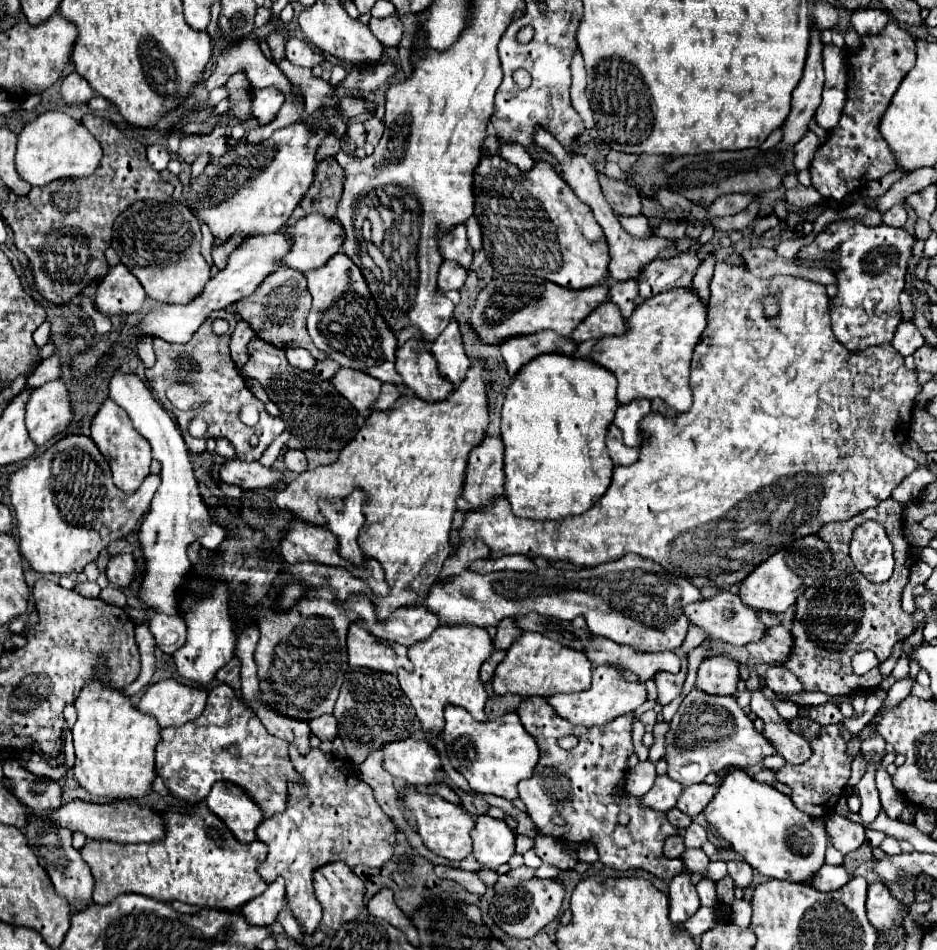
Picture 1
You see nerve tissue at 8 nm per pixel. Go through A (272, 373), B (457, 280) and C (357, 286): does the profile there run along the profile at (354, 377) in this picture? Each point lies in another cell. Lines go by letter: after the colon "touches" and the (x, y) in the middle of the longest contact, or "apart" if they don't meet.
A: touches (344, 397)
B: apart
C: touches (363, 372)

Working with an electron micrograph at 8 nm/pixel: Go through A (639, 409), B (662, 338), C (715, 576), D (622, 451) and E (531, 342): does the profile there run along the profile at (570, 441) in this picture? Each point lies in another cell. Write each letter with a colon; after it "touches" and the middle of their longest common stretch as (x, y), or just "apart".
A: touches (614, 414)
B: touches (611, 372)
C: touches (563, 517)
D: touches (607, 447)
E: touches (538, 356)

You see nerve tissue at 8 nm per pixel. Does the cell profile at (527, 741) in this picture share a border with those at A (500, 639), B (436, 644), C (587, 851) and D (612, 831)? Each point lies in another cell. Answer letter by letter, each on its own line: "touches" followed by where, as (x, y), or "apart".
A: apart
B: touches (463, 708)
C: apart
D: touches (538, 756)

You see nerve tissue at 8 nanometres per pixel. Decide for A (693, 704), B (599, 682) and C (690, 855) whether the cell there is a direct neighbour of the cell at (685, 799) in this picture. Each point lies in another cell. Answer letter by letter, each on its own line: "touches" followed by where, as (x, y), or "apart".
A: touches (693, 784)
B: apart
C: apart

